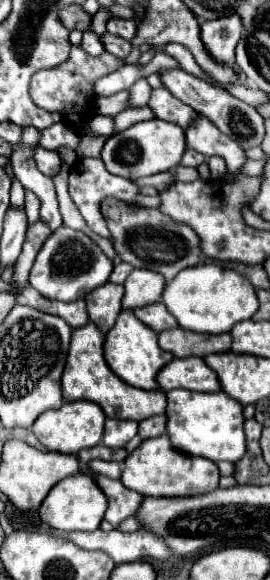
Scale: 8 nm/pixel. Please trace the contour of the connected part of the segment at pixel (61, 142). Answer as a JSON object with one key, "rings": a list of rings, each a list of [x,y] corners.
{"rings":[[[58,122],[54,126],[40,130],[38,146],[46,148],[46,150],[56,150],[58,146],[70,146],[76,150],[78,136],[74,134],[74,130],[70,126],[66,126],[66,122]]]}

